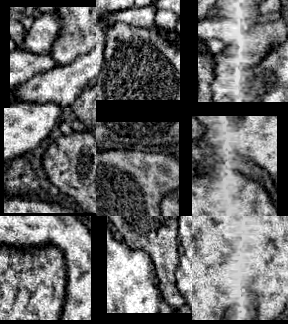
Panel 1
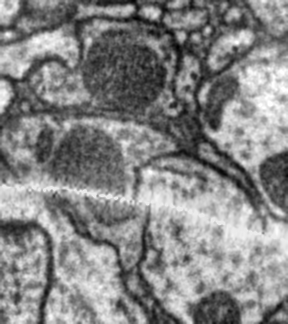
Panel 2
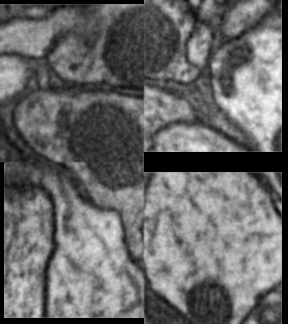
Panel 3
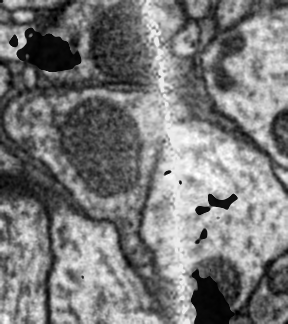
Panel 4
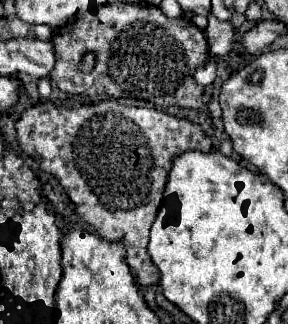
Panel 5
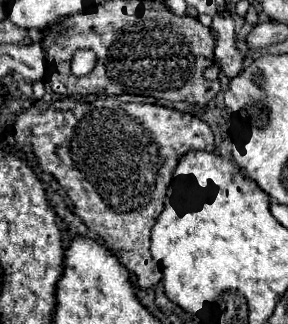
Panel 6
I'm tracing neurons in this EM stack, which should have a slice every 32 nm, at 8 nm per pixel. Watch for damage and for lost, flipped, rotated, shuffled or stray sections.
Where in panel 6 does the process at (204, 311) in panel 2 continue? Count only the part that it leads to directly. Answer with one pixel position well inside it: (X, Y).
(226, 254)

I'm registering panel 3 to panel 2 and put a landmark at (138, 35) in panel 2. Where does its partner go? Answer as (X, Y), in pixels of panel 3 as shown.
(152, 0)

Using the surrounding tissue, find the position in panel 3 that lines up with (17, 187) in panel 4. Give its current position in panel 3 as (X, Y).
(25, 172)

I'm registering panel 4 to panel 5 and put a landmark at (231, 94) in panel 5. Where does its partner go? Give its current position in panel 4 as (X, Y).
(214, 62)

